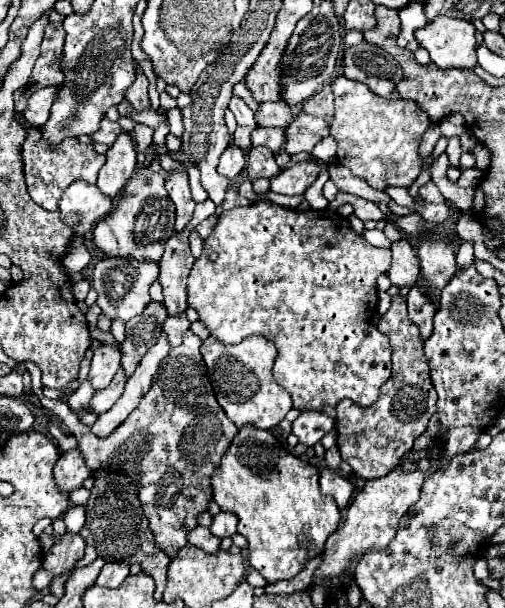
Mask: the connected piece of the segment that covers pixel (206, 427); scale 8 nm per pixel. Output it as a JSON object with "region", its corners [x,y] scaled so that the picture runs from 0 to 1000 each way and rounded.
{"region":[[[366,544],[362,564],[343,571],[319,594],[299,640],[271,673],[212,722],[184,719],[176,701],[156,692],[129,660],[87,653],[79,607],[59,594],[48,595],[61,615],[65,645],[81,666],[121,689],[129,706],[152,719],[176,771],[244,771],[251,785],[271,791],[275,824],[295,854],[295,870],[307,880],[307,893],[335,916],[347,916],[350,906],[370,896],[370,877],[390,863],[390,847],[410,837],[410,827],[422,817],[418,778],[430,771],[450,732],[457,732],[457,722],[473,706],[446,686],[446,676],[434,673],[434,663],[426,660],[406,594],[394,581],[398,564],[402,561],[382,544]]]}

